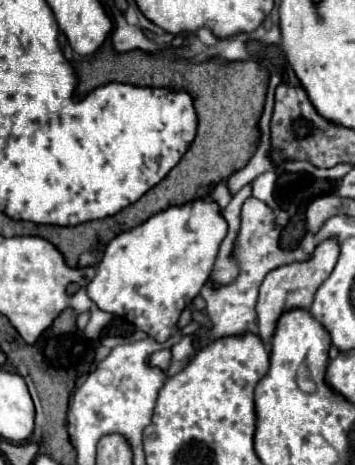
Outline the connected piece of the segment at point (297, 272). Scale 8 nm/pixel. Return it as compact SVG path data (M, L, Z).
M329 237L325 241L321 241L313 253L309 255L307 261L293 261L287 265L281 265L273 271L267 273L267 277L263 279L261 287L259 287L259 299L257 299L257 315L259 315L259 335L263 341L269 341L273 331L275 331L275 323L279 319L279 315L283 311L301 307L301 309L309 309L313 303L313 295L317 291L317 287L331 275L337 259L339 259L339 241L337 237Z

